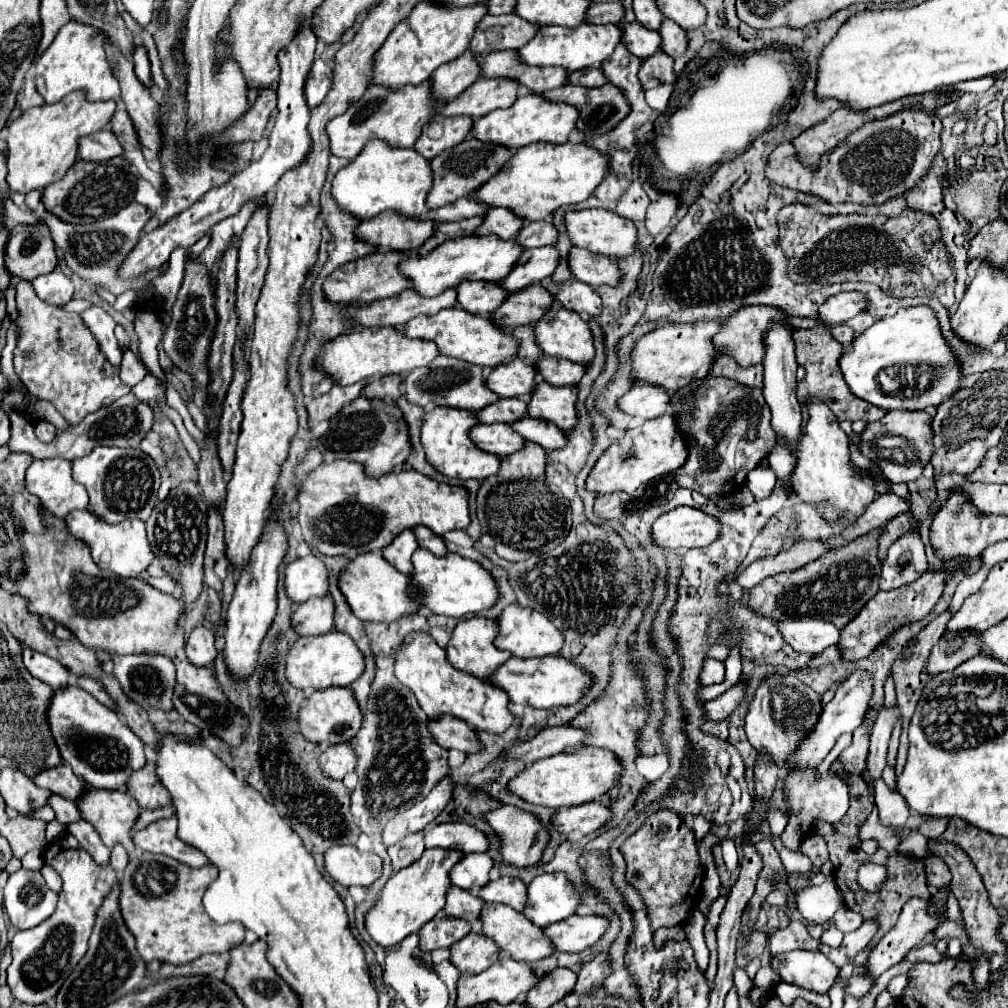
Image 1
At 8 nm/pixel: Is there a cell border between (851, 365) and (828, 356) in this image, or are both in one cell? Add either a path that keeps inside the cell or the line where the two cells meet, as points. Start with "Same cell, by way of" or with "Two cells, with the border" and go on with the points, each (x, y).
Two cells, with the border (846, 347), (842, 358), (839, 360), (844, 381), (846, 381), (850, 391), (854, 392), (854, 395), (857, 395), (860, 399), (865, 399), (867, 402)

